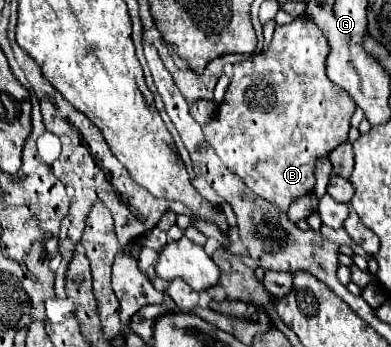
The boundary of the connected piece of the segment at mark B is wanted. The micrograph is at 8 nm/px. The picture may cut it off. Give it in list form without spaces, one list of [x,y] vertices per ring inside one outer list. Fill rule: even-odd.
[[[297,17],[289,25],[277,25],[269,49],[259,55],[251,55],[233,69],[233,81],[219,105],[215,123],[203,125],[207,143],[217,151],[221,161],[235,171],[243,183],[259,197],[275,203],[281,211],[315,187],[315,163],[319,157],[327,157],[337,145],[347,141],[349,119],[355,111],[355,103],[341,87],[335,87],[325,77],[325,57],[329,43],[321,31],[305,17]]]

